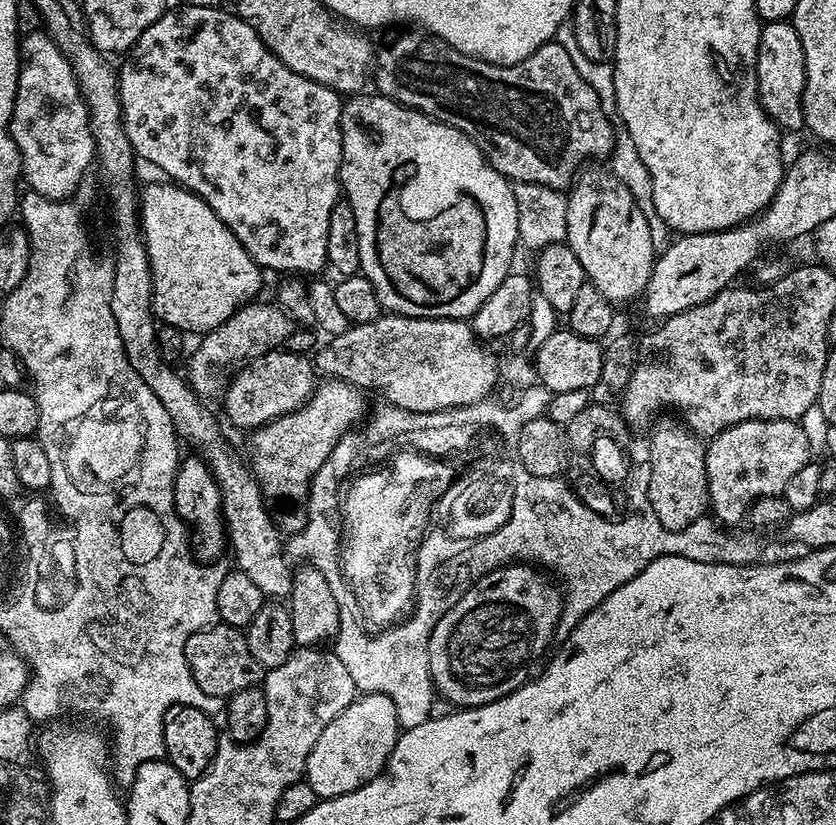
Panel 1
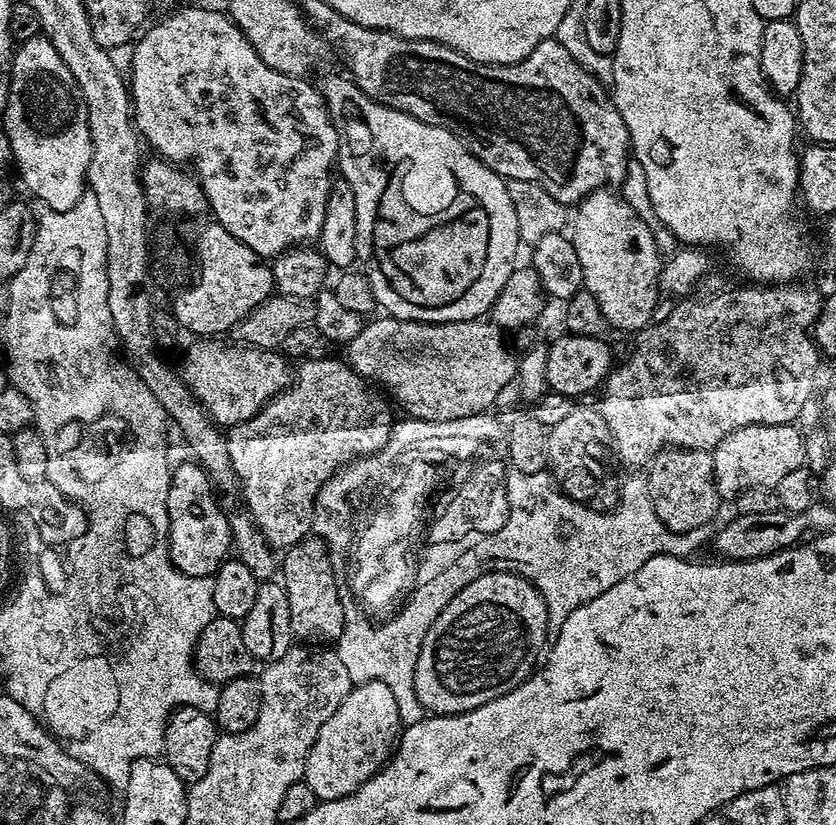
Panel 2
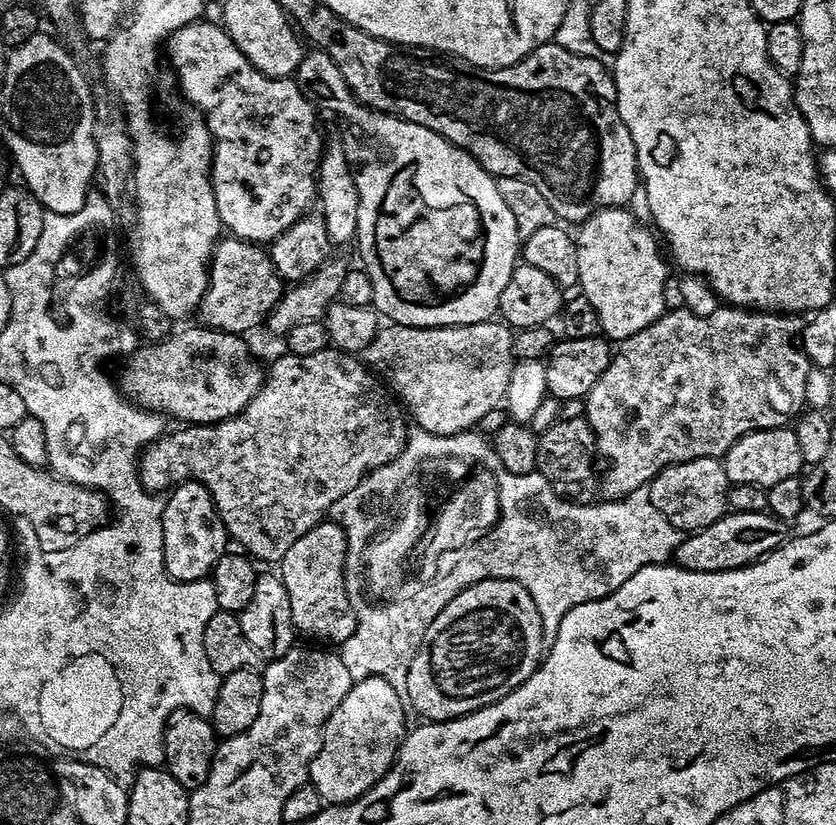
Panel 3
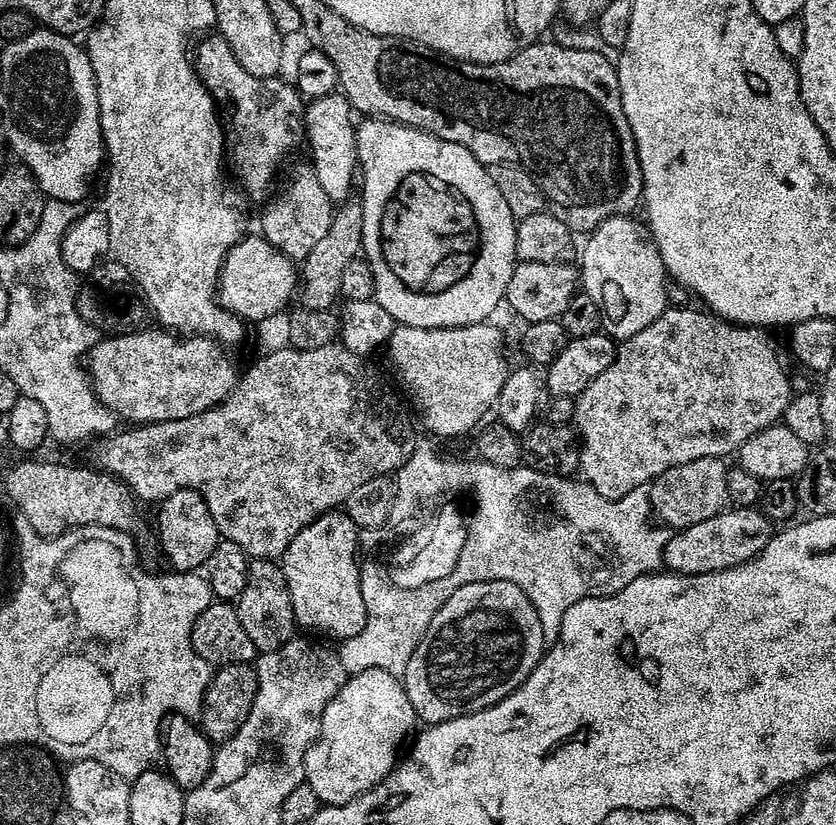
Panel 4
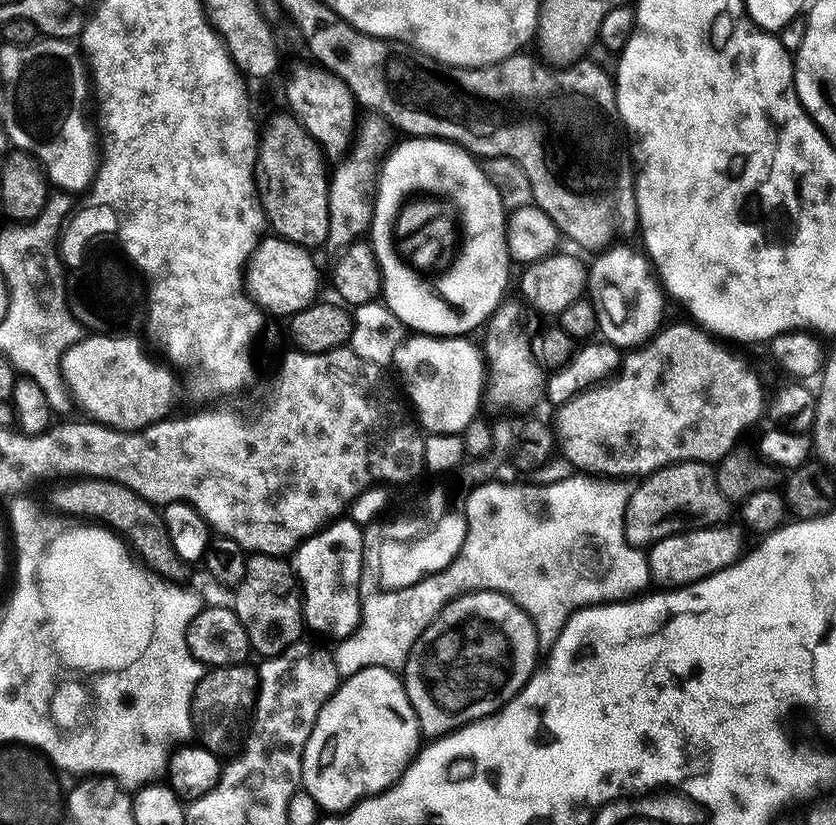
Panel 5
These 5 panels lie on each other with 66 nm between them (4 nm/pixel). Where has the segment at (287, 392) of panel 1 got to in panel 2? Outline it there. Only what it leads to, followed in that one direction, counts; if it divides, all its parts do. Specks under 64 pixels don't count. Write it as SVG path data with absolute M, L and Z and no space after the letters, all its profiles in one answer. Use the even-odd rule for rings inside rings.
M196 338L191 342L188 353L184 356L184 365L179 366L178 372L182 383L190 393L193 400L208 412L208 417L218 426L225 429L232 428L235 424L245 424L262 406L271 402L272 397L283 392L290 383L289 361L279 351L267 348L254 348L243 342L236 344L223 344L220 338Z

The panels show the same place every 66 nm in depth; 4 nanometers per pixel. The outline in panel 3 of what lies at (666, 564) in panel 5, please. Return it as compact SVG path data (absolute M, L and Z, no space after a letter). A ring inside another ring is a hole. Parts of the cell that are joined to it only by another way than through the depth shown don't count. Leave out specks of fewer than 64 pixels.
M767 510L762 512L729 511L722 518L718 518L718 522L685 535L676 548L674 560L679 567L695 572L721 572L745 568L784 543L786 539L784 528L786 528L785 521L779 520Z

